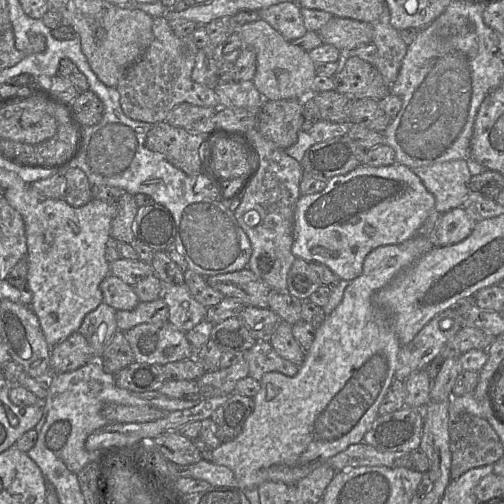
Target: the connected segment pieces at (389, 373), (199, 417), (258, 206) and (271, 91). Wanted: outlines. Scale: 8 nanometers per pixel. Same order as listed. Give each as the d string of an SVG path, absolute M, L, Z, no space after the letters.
M433 211L414 236L399 244L377 247L366 256L361 275L350 281L339 305L315 328L314 340L305 352L304 361L295 376L280 372L268 372L262 376L260 390L253 397L254 409L240 434L212 451L212 462L232 470L240 489L257 488L266 481L296 484L329 458L350 445L362 442L395 379L398 354L402 347L392 328L391 319L375 309L372 297L402 270L434 248L428 234L440 216L440 213Z
M222 395L212 398L202 399L197 405L184 410L178 410L168 413L162 419L144 423L109 423L106 426L94 431L86 440L85 448L87 451L102 450L106 447L111 448L130 448L135 445L143 444L145 441L151 441L155 437L167 431L177 431L182 425L202 421L210 418L211 414L223 403L228 400L228 395Z
M257 128L243 131L242 134L256 150L260 160L254 179L234 211L236 220L252 246L247 268L259 276L271 291L288 293L287 276L296 259L291 250L294 241L294 211L301 196L299 186L303 169L297 160L266 139Z
M258 21L244 24L236 30L245 47L256 52L257 67L253 83L264 100L303 100L309 94L309 86L315 77L316 65L309 56L309 52L300 46L286 40L269 23Z

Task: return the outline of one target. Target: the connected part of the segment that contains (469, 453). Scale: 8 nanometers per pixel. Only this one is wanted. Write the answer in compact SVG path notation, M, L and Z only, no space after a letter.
M457 414L449 419L451 480L470 469L494 464L503 456L501 441L484 418Z

